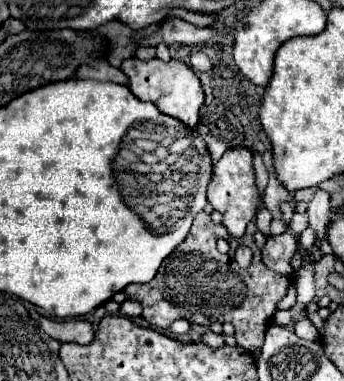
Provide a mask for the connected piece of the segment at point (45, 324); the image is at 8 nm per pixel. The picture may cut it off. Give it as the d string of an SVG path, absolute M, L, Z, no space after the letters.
M40 317L40 329L56 341L72 341L72 343L88 345L94 339L94 329L86 319L52 321L46 317Z

